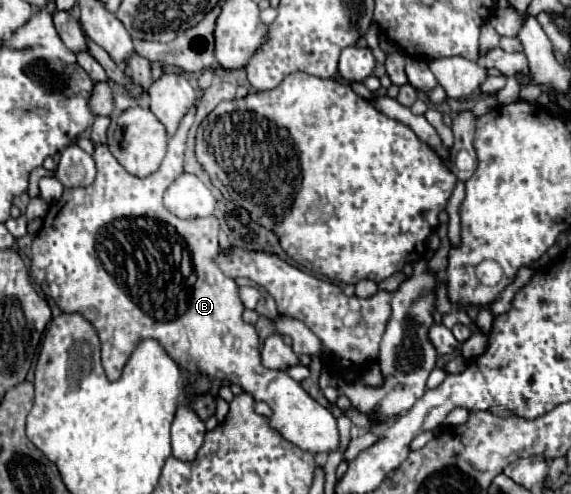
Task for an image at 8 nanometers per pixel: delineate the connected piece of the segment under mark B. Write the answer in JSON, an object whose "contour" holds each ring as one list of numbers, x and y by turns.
{"contour":[[193,108,181,122,179,132,169,140,169,152,161,170,145,178,129,174,107,146,95,146,93,160,97,164,97,178,85,188,67,188,61,200,49,206,43,228,37,232,31,246,31,274,45,296,53,298,63,312,79,312,95,326,103,346,103,368,111,380,121,376,121,368,141,338,157,338,179,368,189,370,191,374,203,372,209,378,223,378,231,384,239,384,257,402,263,400,271,406,271,426,279,430,283,438,311,454,329,454,337,450,341,442,337,418,331,410,315,402,299,382,287,376,287,372,269,370,261,364,259,336,255,328,241,318,243,304,237,294,237,284,233,278,227,278,215,262,219,254,219,220,215,216,179,220,161,202,165,188,181,174,185,136,191,122]]}

